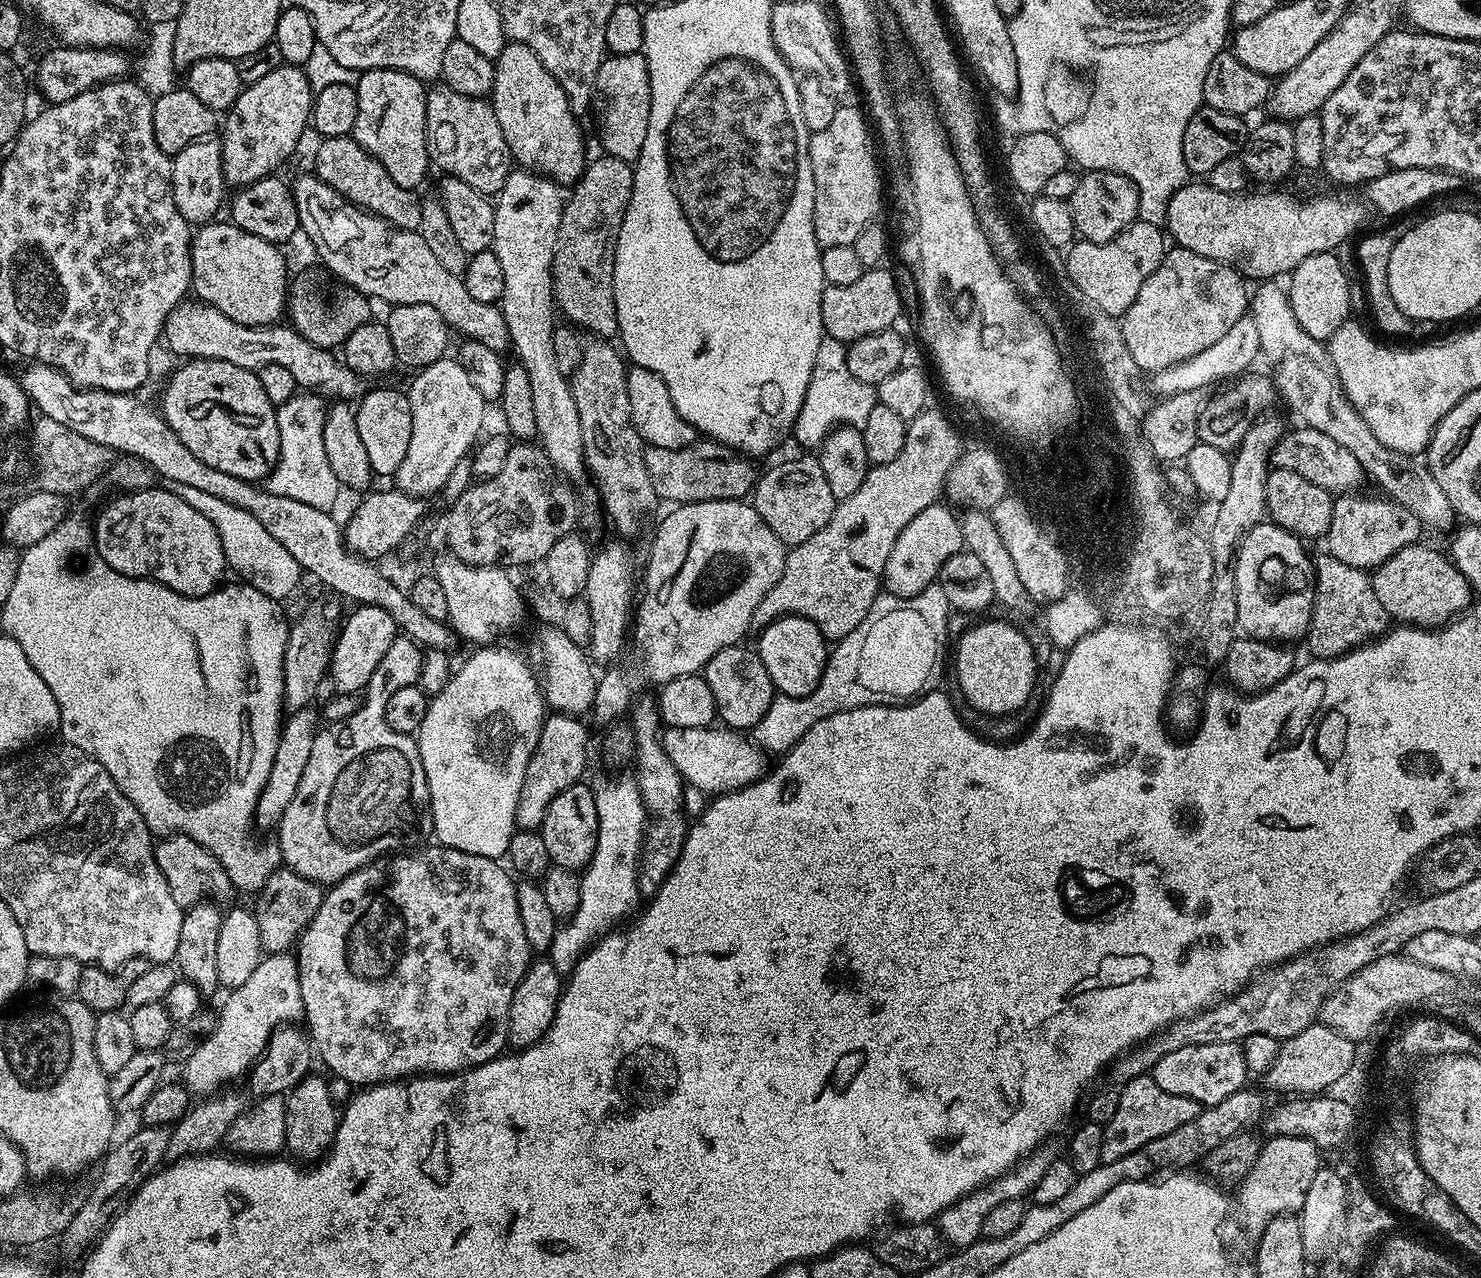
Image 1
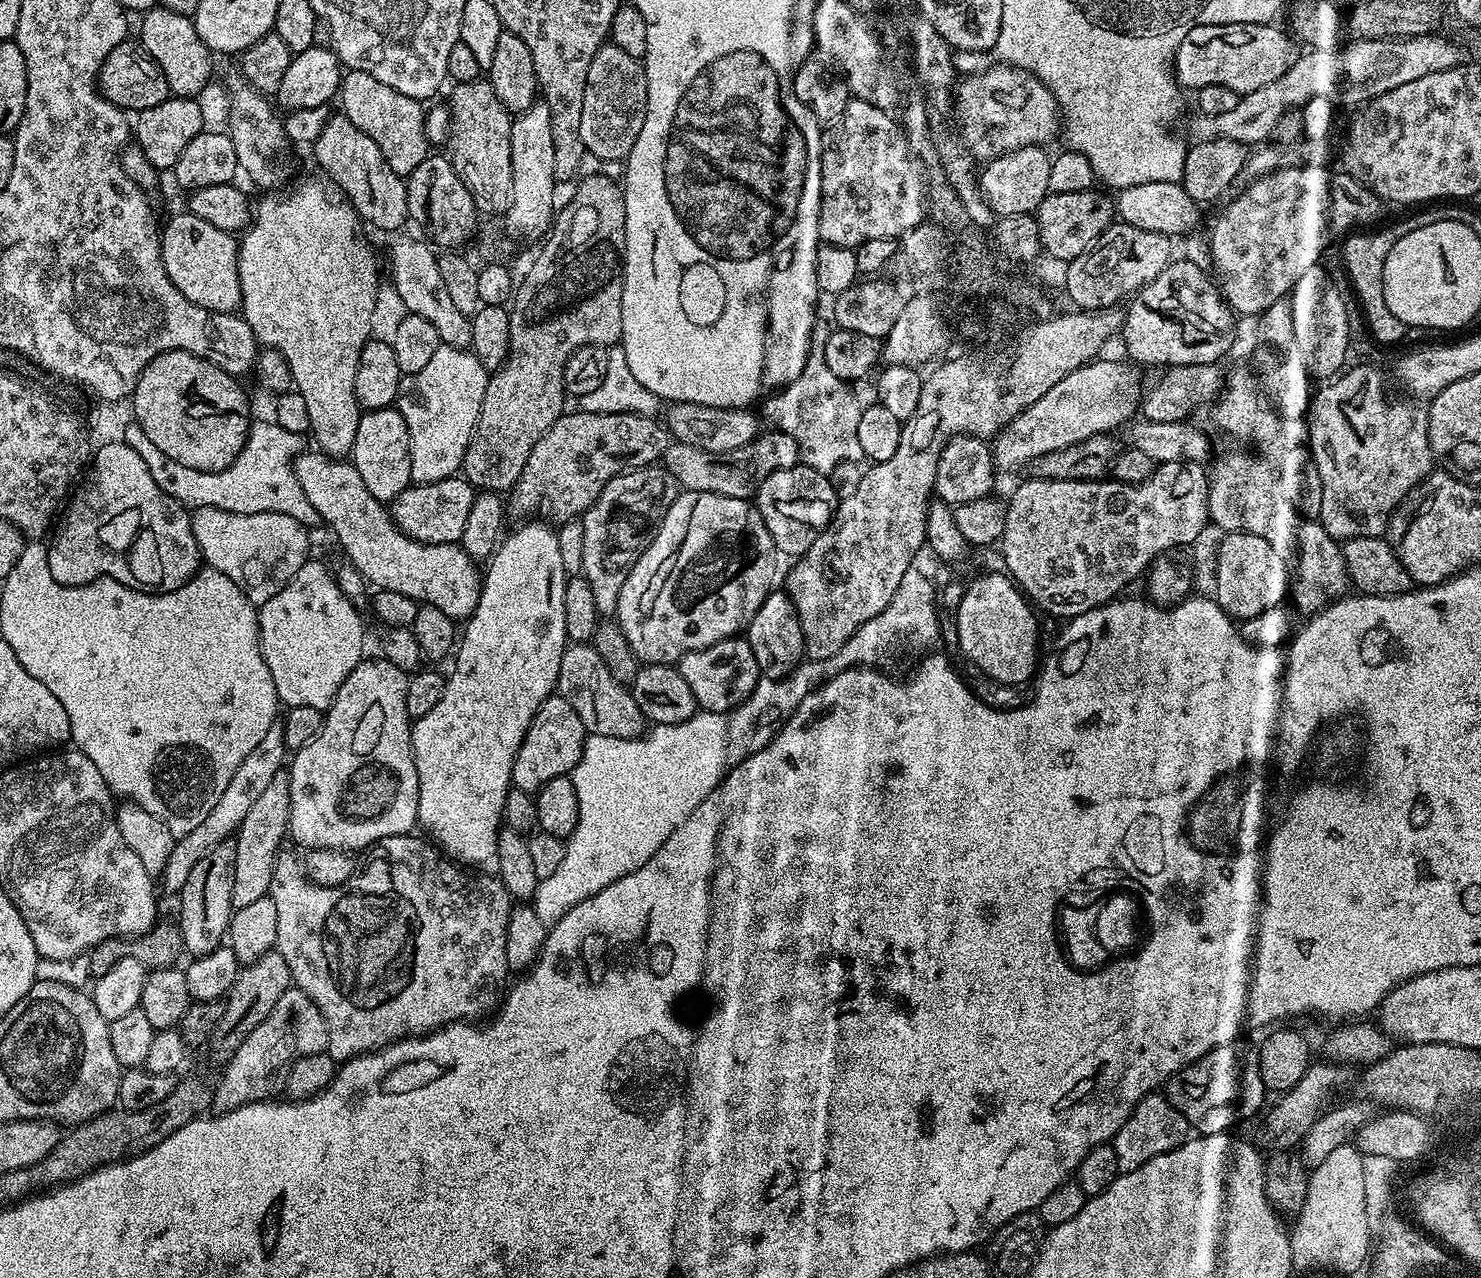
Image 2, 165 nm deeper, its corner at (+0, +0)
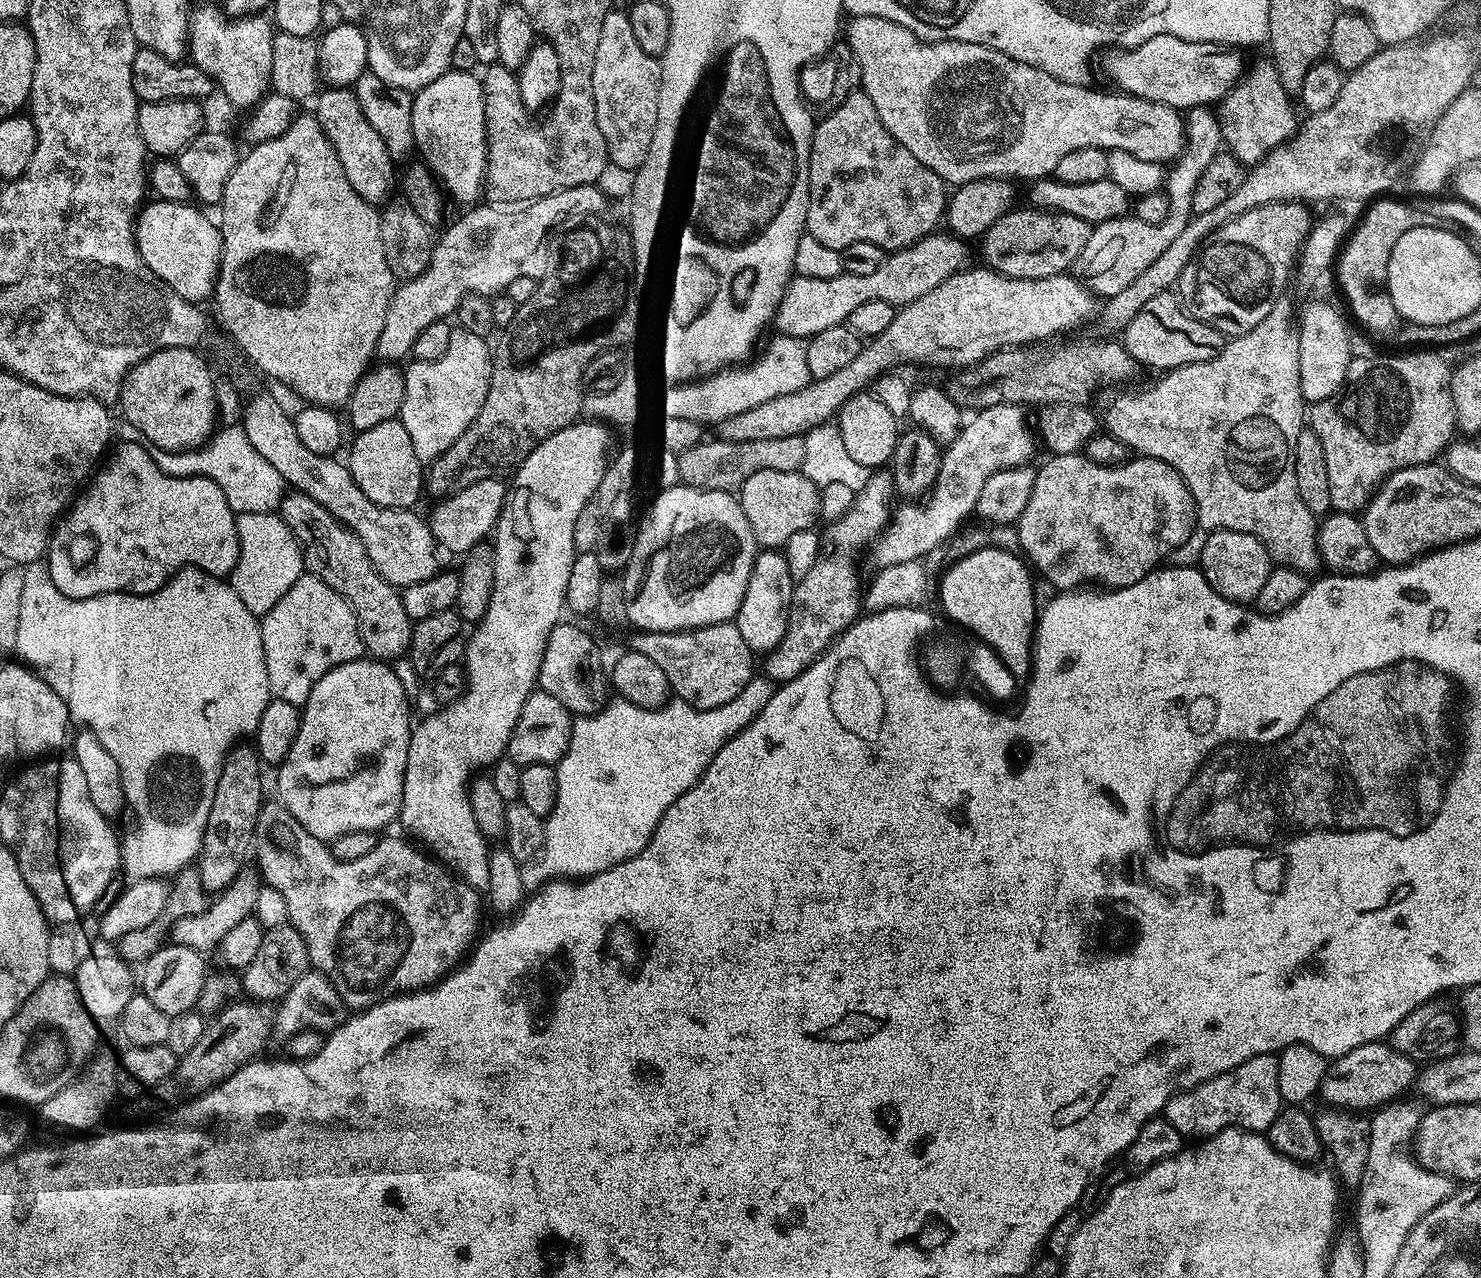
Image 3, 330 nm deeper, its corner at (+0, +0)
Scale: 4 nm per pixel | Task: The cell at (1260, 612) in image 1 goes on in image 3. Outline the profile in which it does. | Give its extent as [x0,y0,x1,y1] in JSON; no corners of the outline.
[1198,530,1274,602]

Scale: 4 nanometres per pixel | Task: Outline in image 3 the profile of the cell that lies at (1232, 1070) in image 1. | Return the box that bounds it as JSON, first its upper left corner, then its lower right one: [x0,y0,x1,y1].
[1164,1052,1282,1138]

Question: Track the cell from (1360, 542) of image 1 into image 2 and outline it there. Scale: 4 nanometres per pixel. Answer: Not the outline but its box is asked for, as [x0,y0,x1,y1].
[1306,364,1434,542]

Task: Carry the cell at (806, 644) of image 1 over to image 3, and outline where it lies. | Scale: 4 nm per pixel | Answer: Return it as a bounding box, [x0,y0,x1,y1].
[734,550,794,654]

